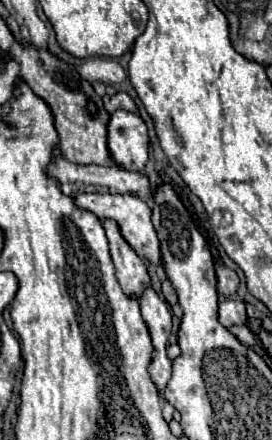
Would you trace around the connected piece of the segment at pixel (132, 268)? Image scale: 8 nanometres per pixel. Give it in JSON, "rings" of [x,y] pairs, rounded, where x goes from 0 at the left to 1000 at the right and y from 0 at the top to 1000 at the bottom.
{"rings":[[[393,495],[393,500],[379,500],[379,514],[386,514],[393,541],[401,541],[401,568],[408,568],[408,586],[415,586],[430,636],[438,636],[445,655],[467,668],[511,673],[511,650],[526,650],[526,641],[555,641],[526,591],[445,536],[445,523],[423,500]]]}

